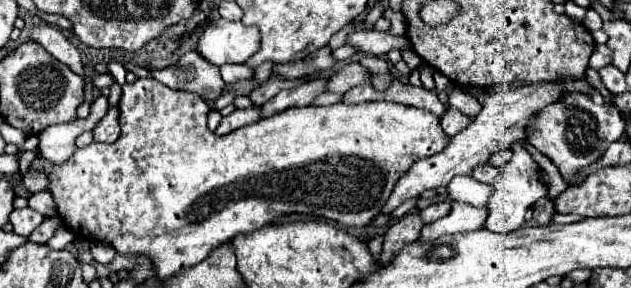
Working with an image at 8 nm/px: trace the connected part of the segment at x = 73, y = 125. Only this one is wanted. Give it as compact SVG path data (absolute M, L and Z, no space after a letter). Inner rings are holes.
M99 95L95 99L95 103L91 105L91 115L87 119L75 119L71 123L63 123L63 125L51 125L47 127L41 135L39 135L39 149L41 149L41 157L55 161L55 163L63 163L77 148L75 145L75 137L83 131L91 131L107 113L109 103L105 95Z

